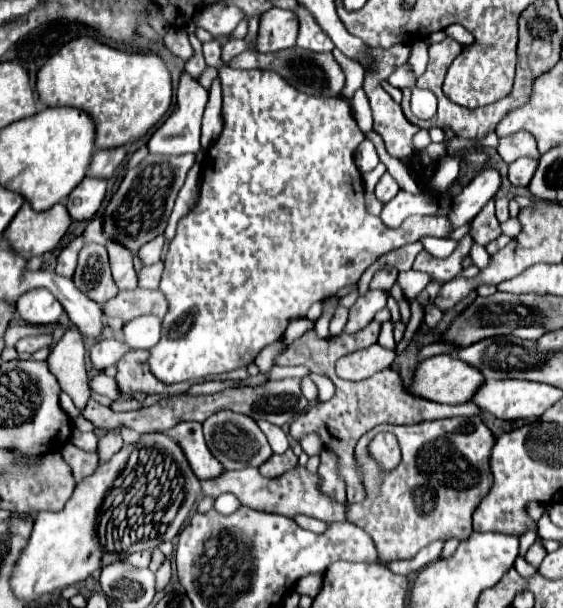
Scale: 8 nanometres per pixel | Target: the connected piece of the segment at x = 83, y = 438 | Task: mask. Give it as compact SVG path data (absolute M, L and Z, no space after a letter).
M75 433L73 445L83 451L93 451L93 449L97 449L97 437L95 437L95 433Z

